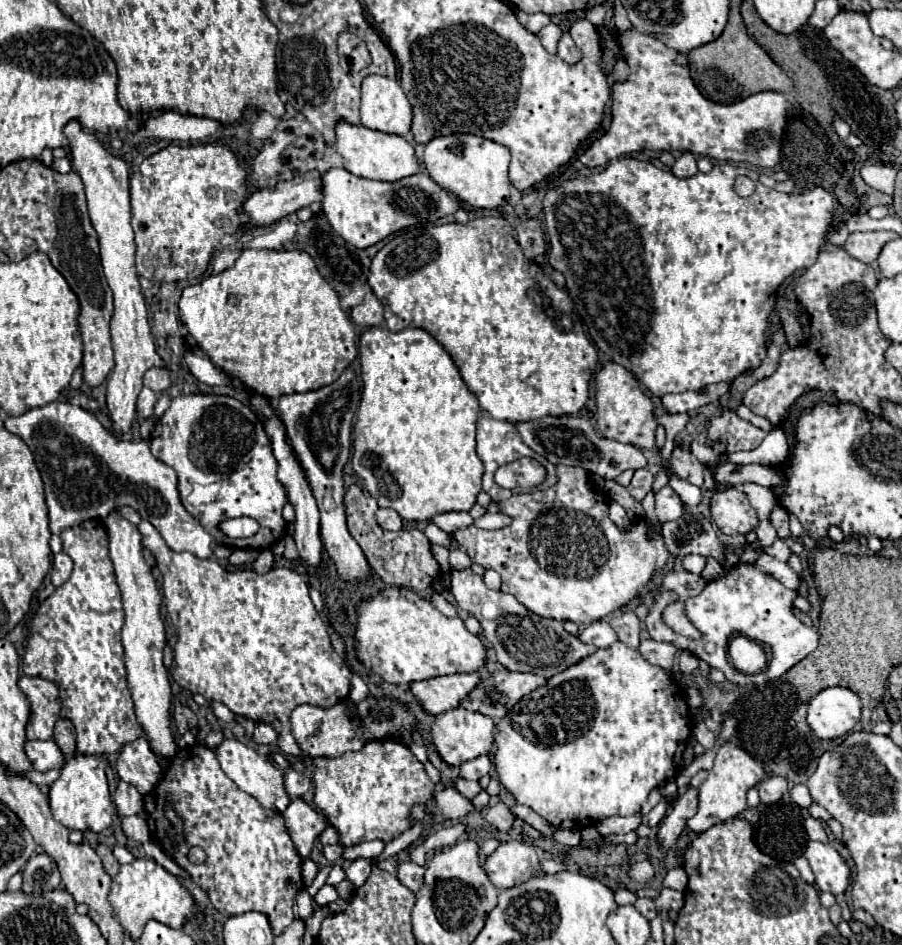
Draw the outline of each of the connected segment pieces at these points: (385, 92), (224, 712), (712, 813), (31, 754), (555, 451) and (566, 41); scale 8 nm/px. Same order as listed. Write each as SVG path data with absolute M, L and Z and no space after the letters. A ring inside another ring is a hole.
M369 75L361 89L361 125L409 137L413 109L395 79Z
M209 701L209 709L213 711L213 715L221 721L233 721L235 719L235 713L231 713L223 703L219 701Z
M725 743L723 747L719 747L715 755L715 765L709 771L707 781L699 787L699 811L695 817L687 821L687 827L695 833L703 833L713 825L737 817L741 811L747 809L747 791L761 783L763 779L765 779L763 767L747 751L743 751L735 743Z
M49 739L49 741L27 741L25 753L27 753L33 769L37 769L37 771L59 769L65 761L61 749L57 749L57 743L53 739Z
M563 415L563 417L541 417L537 421L517 423L515 425L525 445L529 445L537 455L545 457L553 465L573 465L581 467L589 473L595 473L603 477L605 481L615 479L625 469L641 469L647 465L647 459L643 451L635 445L625 445L619 441L611 441L605 437L599 437L599 433L591 427L589 419L583 419L579 415Z
M563 31L561 39L559 39L557 55L559 55L561 59L565 59L567 63L577 63L577 61L581 59L581 53L579 53L579 49L575 47L575 43L573 43L573 39L571 39L571 35L569 35L567 31Z

